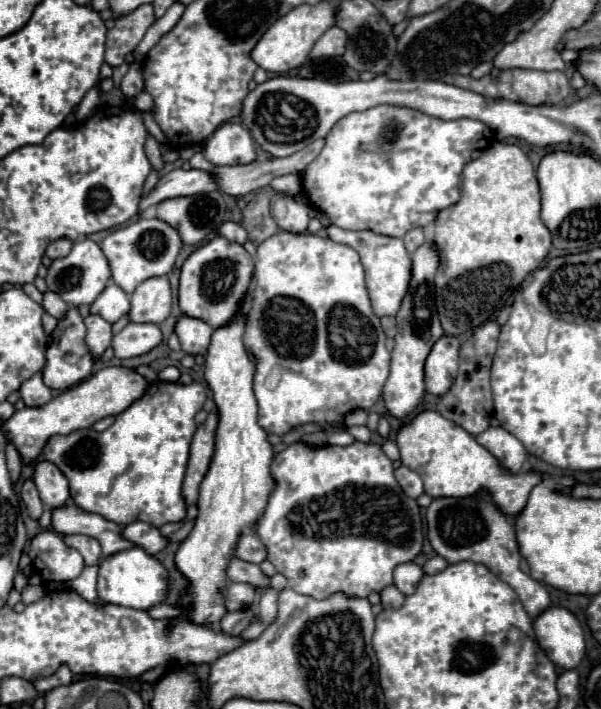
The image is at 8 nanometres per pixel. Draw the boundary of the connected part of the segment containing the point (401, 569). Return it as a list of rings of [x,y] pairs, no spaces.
[[[403,563],[403,565],[395,567],[393,577],[395,577],[395,587],[403,595],[413,595],[417,585],[419,585],[419,581],[421,581],[421,577],[423,577],[423,571],[415,563]]]

